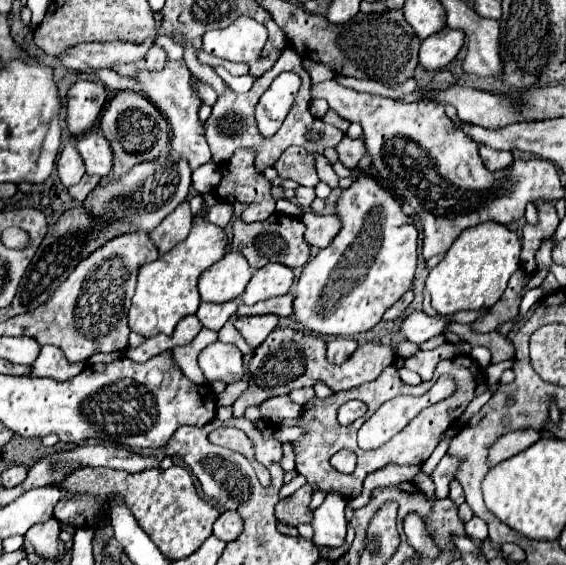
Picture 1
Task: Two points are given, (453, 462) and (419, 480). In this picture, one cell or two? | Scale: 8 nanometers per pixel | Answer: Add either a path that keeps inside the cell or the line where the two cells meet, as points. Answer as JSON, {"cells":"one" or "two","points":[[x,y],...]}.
{"cells":"two","points":[[431,477],[435,484],[435,492],[438,499]]}

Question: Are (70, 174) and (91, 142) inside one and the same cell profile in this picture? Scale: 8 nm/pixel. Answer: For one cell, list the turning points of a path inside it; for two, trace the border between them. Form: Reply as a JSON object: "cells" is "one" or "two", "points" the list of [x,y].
{"cells":"two","points":[[77,138],[76,147],[79,151],[79,154],[81,154],[82,156],[83,162],[85,163],[86,173]]}

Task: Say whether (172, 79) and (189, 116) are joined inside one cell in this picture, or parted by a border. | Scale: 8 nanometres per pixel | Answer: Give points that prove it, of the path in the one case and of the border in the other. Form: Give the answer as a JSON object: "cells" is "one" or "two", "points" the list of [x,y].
{"cells":"one","points":[[192,108]]}

